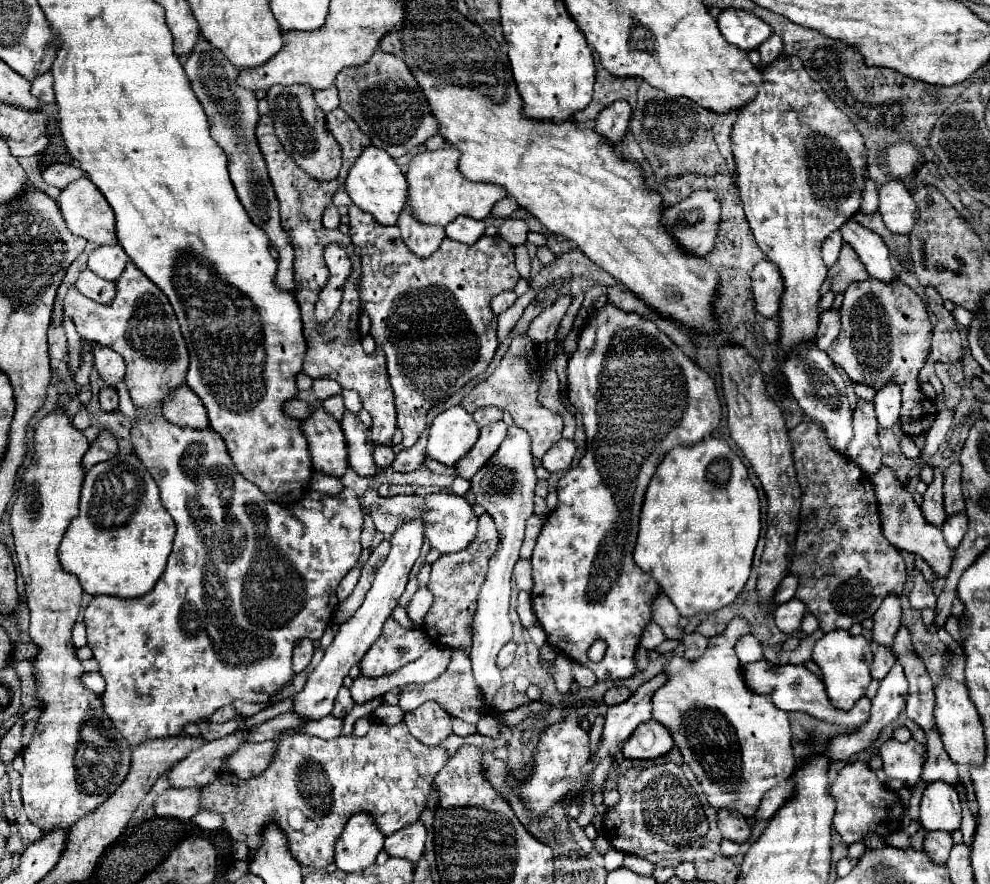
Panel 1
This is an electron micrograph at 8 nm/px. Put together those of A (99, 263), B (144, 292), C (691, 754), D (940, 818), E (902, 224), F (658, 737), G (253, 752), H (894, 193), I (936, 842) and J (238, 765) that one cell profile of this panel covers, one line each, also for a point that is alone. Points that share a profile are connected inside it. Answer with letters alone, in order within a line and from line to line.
A
B
C
D
E H
F
G J
I

